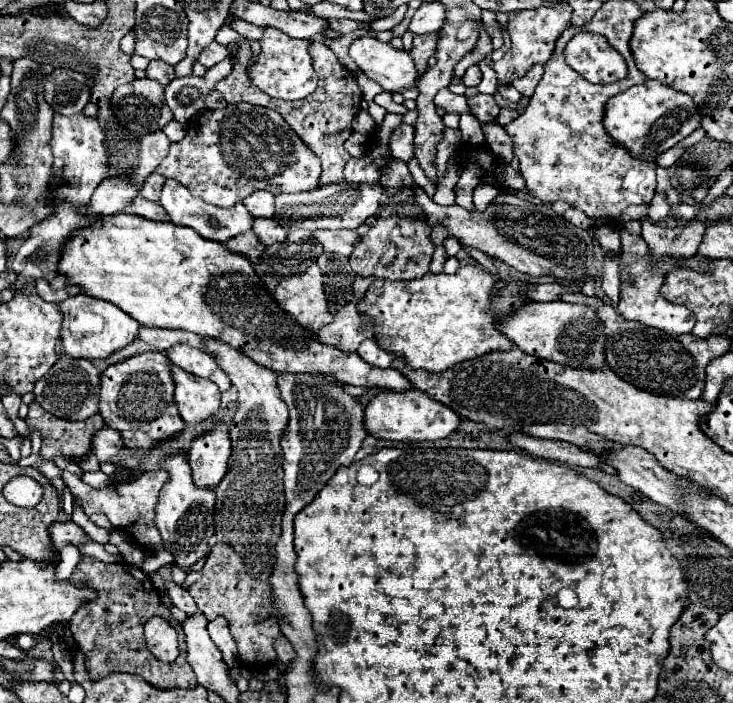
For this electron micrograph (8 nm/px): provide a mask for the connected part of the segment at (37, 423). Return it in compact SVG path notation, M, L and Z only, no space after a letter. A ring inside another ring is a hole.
M33 401L29 405L27 425L41 431L43 435L41 455L45 459L53 459L57 455L65 457L87 455L87 451L91 451L93 433L105 423L99 417L99 413L97 417L89 417L87 421L63 421L57 417L49 417L49 413L43 407L39 407L37 401Z

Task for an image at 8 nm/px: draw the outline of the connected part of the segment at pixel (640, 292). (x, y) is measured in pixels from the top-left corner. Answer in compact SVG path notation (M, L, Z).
M647 251L647 255L643 259L639 259L637 263L631 263L625 269L625 273L629 275L629 283L621 283L617 311L625 319L635 319L635 321L639 321L643 325L661 329L661 331L665 331L669 335L691 333L691 329L695 327L695 315L693 315L693 311L689 311L685 305L673 305L673 303L669 303L661 295L661 285L663 285L663 279L667 277L667 273L673 271L673 269L677 269L677 267L689 267L689 269L695 269L695 271L711 271L711 265L707 261L709 261L707 257L695 255L695 257L689 257L689 259L679 259L677 263L673 263L673 261L671 263L669 261L661 261L659 269L653 269L655 259L651 257L651 251Z

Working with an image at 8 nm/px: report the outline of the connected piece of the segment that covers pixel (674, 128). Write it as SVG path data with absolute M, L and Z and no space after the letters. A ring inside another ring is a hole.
M647 79L645 83L635 85L607 101L603 127L623 149L629 151L631 157L657 163L657 157L691 135L699 127L699 121L699 107L691 97L675 93L671 87L659 81Z

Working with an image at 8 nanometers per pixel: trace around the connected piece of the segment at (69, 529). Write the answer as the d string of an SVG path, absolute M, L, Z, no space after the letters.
M73 521L53 523L53 527L51 527L51 539L53 539L55 549L63 549L65 545L79 547L79 545L91 541L89 535L79 525L75 525Z

